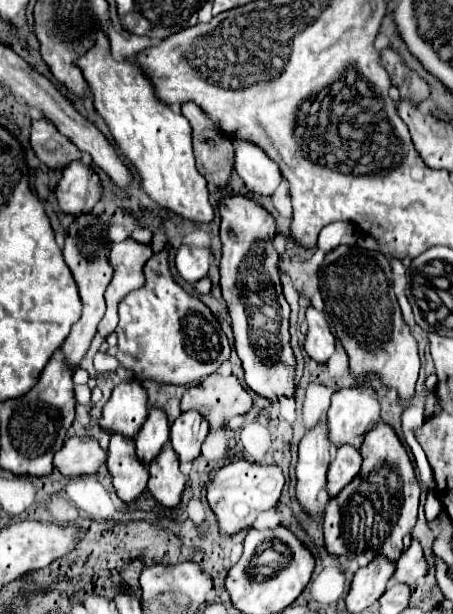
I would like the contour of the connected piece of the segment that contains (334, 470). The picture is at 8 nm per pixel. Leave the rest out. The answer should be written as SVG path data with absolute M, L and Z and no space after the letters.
M346 444L336 448L336 456L328 468L328 494L336 496L360 470L362 456L360 450Z

